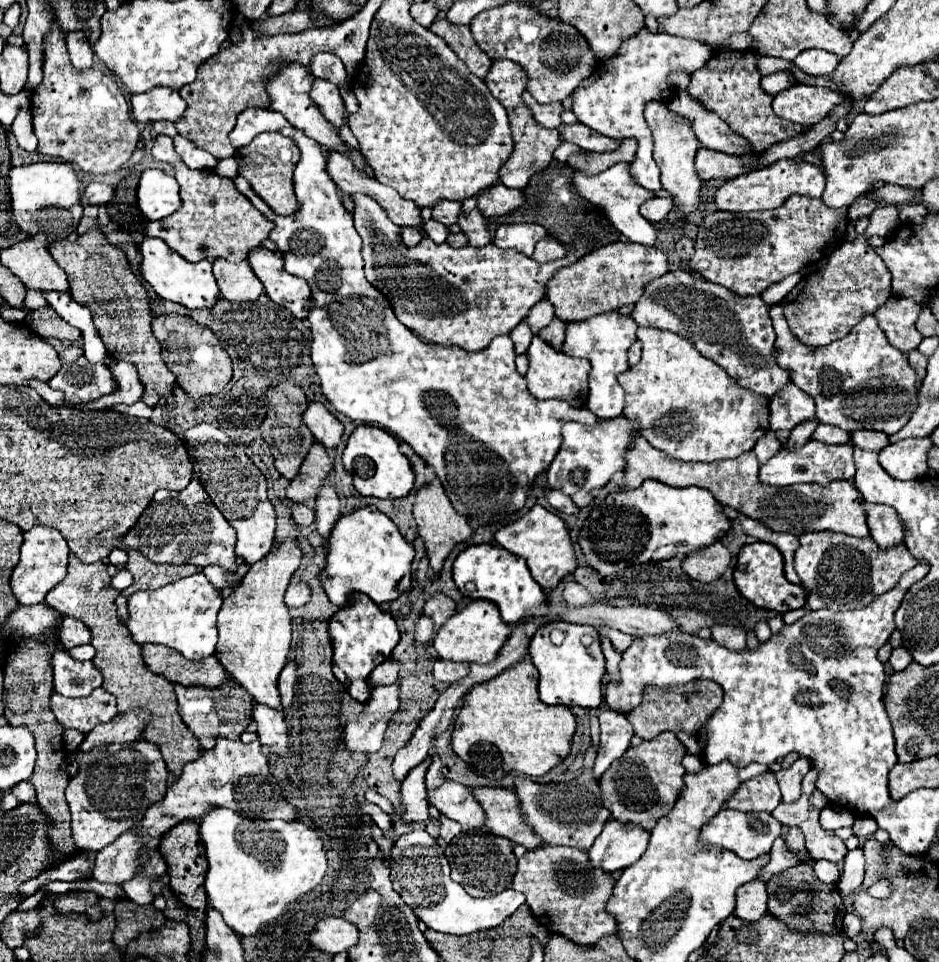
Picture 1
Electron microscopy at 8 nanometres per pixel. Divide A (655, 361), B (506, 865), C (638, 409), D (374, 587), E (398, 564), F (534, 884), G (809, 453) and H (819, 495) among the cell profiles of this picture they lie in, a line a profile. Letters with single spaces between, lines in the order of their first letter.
A C
B
D E
F
G
H

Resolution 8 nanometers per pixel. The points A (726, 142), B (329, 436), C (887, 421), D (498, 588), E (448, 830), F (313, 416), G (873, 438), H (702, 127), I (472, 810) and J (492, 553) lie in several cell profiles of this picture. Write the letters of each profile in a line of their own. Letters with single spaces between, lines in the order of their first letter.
A H
B F
C
D J
E
G
I

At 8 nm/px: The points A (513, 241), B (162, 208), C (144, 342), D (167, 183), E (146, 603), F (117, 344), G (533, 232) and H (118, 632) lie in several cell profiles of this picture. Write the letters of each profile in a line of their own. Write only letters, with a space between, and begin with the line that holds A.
A G
B D
C F
E
H

